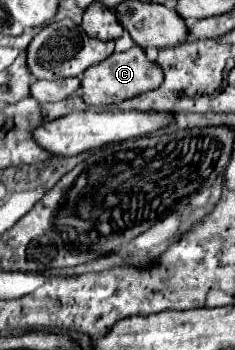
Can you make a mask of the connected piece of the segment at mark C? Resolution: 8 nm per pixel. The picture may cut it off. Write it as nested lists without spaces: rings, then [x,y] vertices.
[[[132,46],[130,50],[112,54],[108,56],[108,60],[102,60],[100,64],[88,68],[88,72],[84,72],[80,88],[82,88],[82,100],[88,106],[108,106],[144,94],[148,90],[154,90],[160,84],[162,84],[162,70],[150,60],[146,60],[146,54],[140,46]]]

